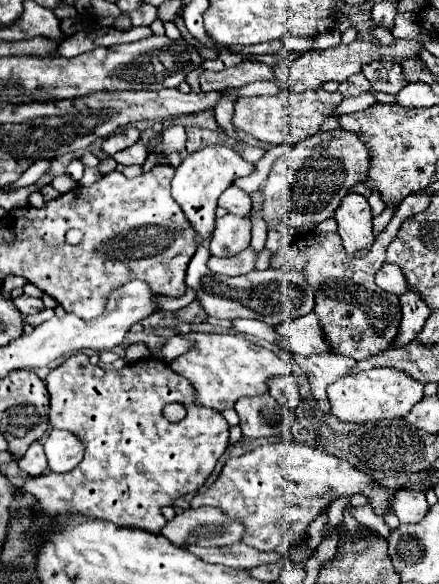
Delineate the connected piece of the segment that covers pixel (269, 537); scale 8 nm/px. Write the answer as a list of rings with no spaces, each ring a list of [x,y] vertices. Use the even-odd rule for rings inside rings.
[[[280,442],[280,444],[266,444],[260,446],[252,452],[246,452],[240,458],[230,458],[226,462],[226,466],[222,468],[218,480],[204,492],[198,492],[190,506],[192,508],[200,508],[200,506],[216,506],[220,510],[224,510],[230,518],[238,518],[242,520],[248,528],[258,528],[258,536],[244,536],[244,542],[260,552],[272,552],[276,546],[280,544],[290,544],[294,540],[298,540],[300,536],[304,536],[308,524],[326,508],[330,506],[330,502],[338,496],[352,496],[352,494],[364,494],[368,498],[368,502],[374,506],[374,510],[378,514],[384,514],[390,508],[390,498],[392,498],[392,490],[380,486],[378,482],[374,482],[370,476],[358,472],[354,466],[350,466],[346,460],[330,456],[322,450],[316,450],[312,446],[306,444],[298,444],[298,442]]]

